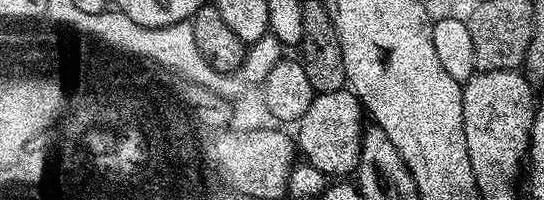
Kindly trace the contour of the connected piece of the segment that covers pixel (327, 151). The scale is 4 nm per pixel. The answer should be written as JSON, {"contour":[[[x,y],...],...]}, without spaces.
{"contour":[[[344,88],[324,94],[316,94],[309,104],[309,112],[301,116],[297,123],[297,150],[313,168],[321,173],[334,176],[347,176],[359,164],[359,153],[365,129],[365,111],[358,98],[350,89]]]}

